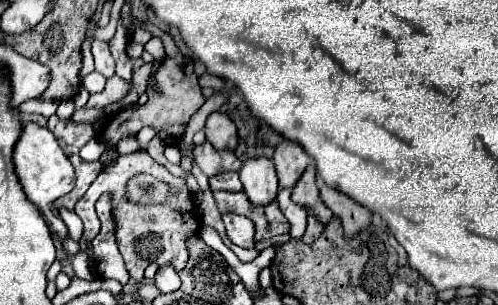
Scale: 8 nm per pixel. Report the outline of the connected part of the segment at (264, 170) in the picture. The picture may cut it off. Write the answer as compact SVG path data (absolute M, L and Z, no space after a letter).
M268 157L248 159L240 171L244 193L254 205L272 203L278 193L278 173Z

